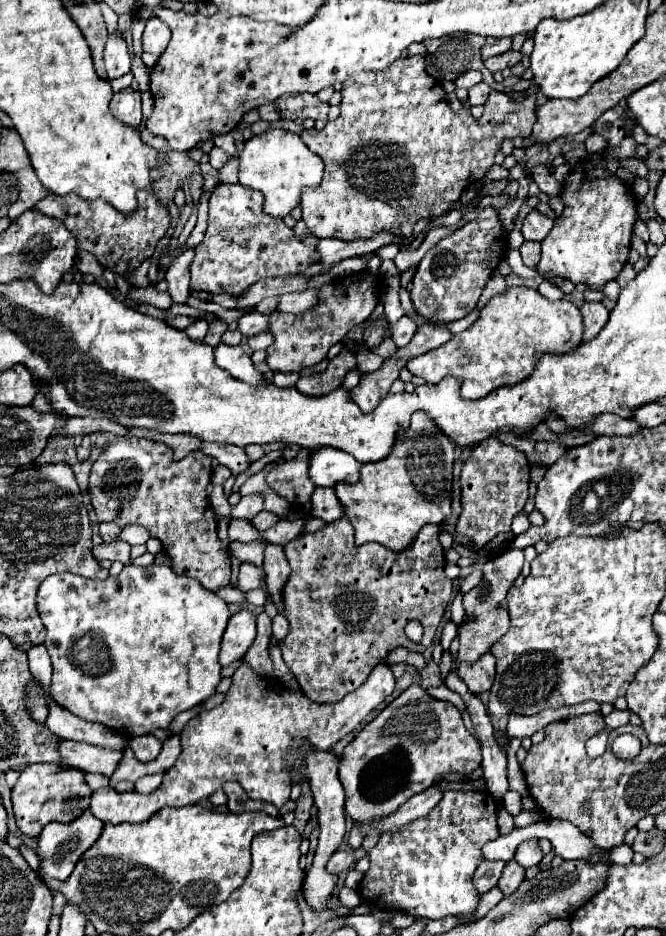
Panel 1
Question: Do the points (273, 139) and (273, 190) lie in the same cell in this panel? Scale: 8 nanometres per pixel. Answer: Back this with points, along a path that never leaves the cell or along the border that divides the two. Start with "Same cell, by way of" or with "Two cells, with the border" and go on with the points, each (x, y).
Same cell, by way of (270, 165)

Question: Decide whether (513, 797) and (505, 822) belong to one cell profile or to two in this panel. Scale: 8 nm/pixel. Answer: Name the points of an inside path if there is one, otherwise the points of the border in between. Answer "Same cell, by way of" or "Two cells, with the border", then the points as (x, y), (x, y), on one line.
Two cells, with the border (503, 807), (508, 811), (508, 814), (511, 814), (515, 817)

